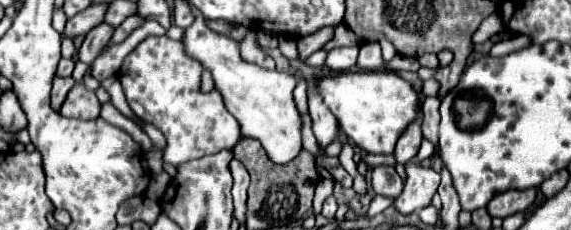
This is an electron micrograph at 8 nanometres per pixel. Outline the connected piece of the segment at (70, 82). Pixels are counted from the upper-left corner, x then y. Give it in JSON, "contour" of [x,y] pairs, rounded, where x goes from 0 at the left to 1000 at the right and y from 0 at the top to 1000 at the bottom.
{"contour":[[[98,330],[95,339],[95,374],[91,374],[91,470],[102,487],[109,443],[116,435],[116,409],[123,400],[123,383],[130,374],[130,339],[105,339]]]}

